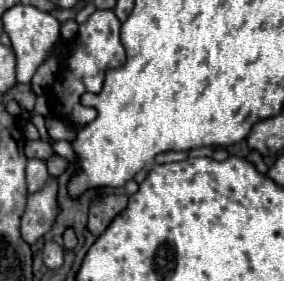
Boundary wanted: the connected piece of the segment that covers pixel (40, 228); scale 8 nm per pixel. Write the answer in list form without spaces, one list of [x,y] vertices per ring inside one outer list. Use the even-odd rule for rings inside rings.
[[[49,178],[45,184],[45,190],[31,194],[27,198],[25,214],[21,216],[21,238],[27,244],[37,242],[43,234],[47,234],[53,226],[53,220],[57,216],[57,182],[55,178]]]

